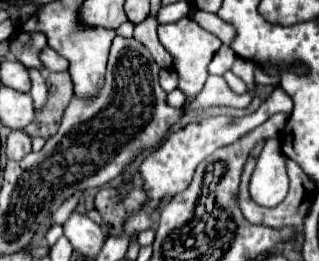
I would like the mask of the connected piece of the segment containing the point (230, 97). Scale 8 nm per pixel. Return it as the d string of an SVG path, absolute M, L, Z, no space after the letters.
M209 77L203 91L183 107L183 115L195 111L195 109L205 109L205 107L229 106L238 109L247 108L254 97L254 92L247 91L242 95L237 95L229 89L227 81L219 81L219 77Z

